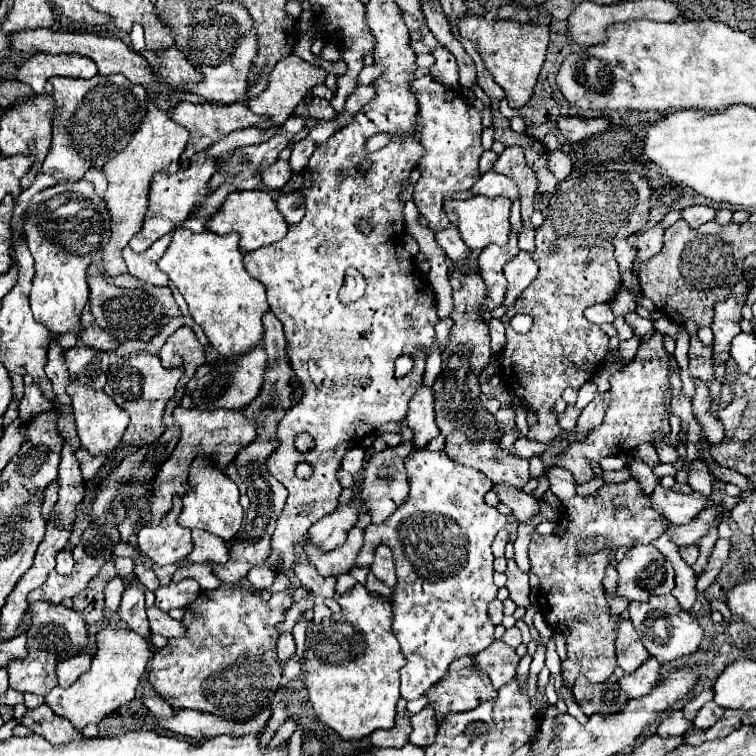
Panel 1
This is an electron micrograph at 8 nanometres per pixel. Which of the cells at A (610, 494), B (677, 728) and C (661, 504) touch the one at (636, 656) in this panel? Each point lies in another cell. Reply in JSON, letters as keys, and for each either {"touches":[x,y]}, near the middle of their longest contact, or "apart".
{"A":{"touches":[615,644]},"B":"apart","C":"apart"}

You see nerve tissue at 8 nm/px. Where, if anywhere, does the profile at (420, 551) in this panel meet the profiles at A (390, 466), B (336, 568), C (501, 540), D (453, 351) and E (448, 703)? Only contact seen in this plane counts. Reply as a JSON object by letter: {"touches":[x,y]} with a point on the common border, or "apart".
{"A":{"touches":[406,495]},"B":{"touches":[359,548]},"C":{"touches":[493,540]},"D":{"touches":[468,466]},"E":{"touches":[445,672]}}

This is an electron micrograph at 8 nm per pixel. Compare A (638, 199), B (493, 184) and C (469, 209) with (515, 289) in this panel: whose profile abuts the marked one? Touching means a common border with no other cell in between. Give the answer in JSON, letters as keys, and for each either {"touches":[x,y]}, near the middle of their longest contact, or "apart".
{"A":{"touches":[527,286]},"B":"apart","C":"apart"}

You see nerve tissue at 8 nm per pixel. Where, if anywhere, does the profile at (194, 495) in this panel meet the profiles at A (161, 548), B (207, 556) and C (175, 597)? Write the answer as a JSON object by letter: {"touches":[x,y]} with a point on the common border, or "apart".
{"A":{"touches":[178,517]},"B":{"touches":[212,534]},"C":"apart"}

